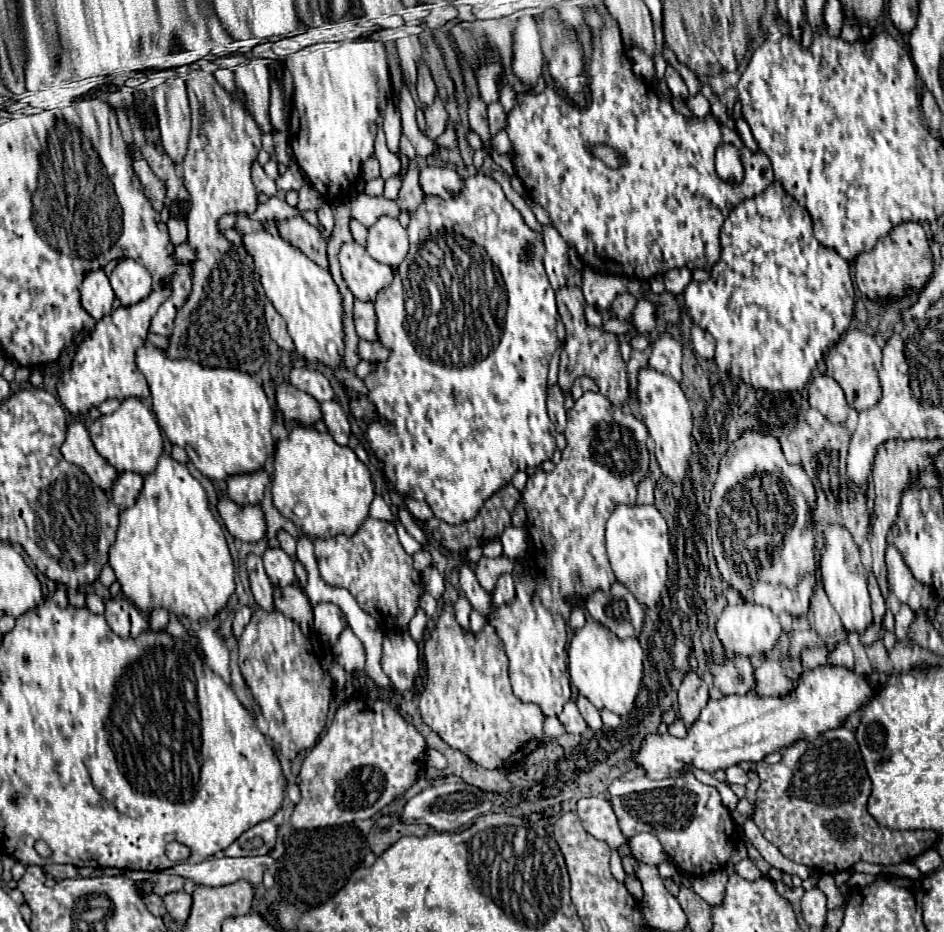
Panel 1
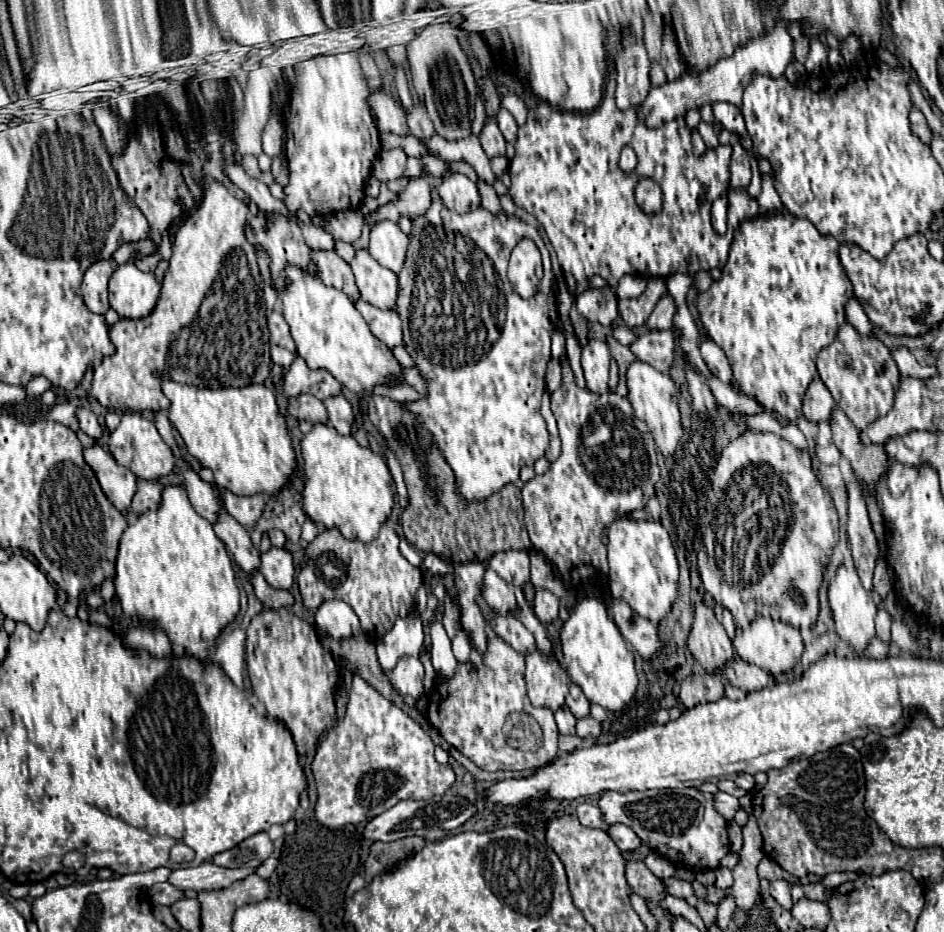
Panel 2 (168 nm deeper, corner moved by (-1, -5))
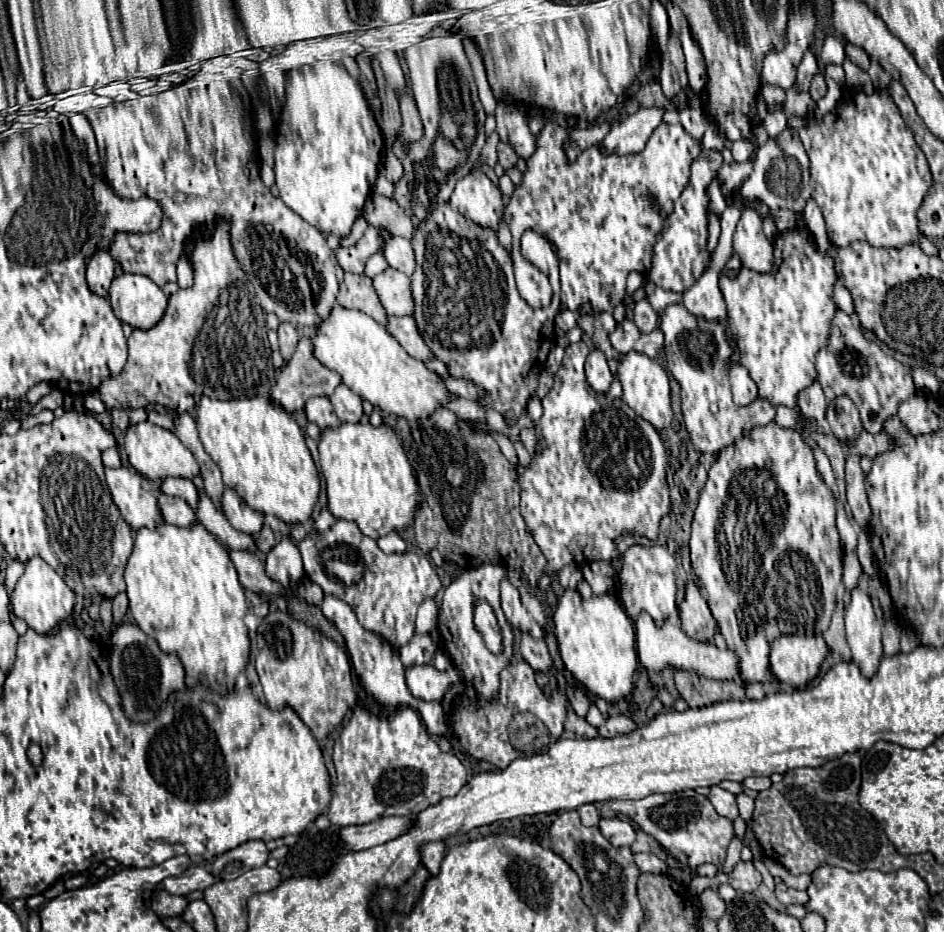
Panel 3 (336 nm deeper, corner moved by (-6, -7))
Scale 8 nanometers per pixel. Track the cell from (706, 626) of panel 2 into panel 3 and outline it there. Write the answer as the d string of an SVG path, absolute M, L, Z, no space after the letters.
M694 583L686 585L686 599L680 607L682 629L690 639L696 641L712 641L714 633L718 631L718 623L710 613L706 599L700 595L700 589Z

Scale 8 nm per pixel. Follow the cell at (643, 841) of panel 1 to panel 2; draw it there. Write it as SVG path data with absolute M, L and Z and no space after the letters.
M613 823L613 825L609 825L607 833L609 833L609 837L615 841L615 845L617 845L621 851L635 851L635 849L641 845L641 839L633 833L633 829L629 829L629 827L623 825L623 823Z

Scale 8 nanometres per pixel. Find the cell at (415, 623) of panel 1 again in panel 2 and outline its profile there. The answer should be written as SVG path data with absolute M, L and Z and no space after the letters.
M417 611L399 619L391 631L376 641L375 649L383 671L391 671L401 657L419 657L423 647L423 623Z

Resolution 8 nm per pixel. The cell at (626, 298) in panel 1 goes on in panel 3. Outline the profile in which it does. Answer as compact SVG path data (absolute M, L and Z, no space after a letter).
M642 299L634 305L634 323L642 333L650 333L658 327L658 313L652 309L648 299Z

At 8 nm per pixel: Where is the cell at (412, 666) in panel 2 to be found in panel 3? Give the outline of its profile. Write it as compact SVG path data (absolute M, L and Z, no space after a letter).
M432 663L430 665L412 665L406 669L406 685L414 697L424 701L442 701L450 681L452 667L446 671L438 671Z

